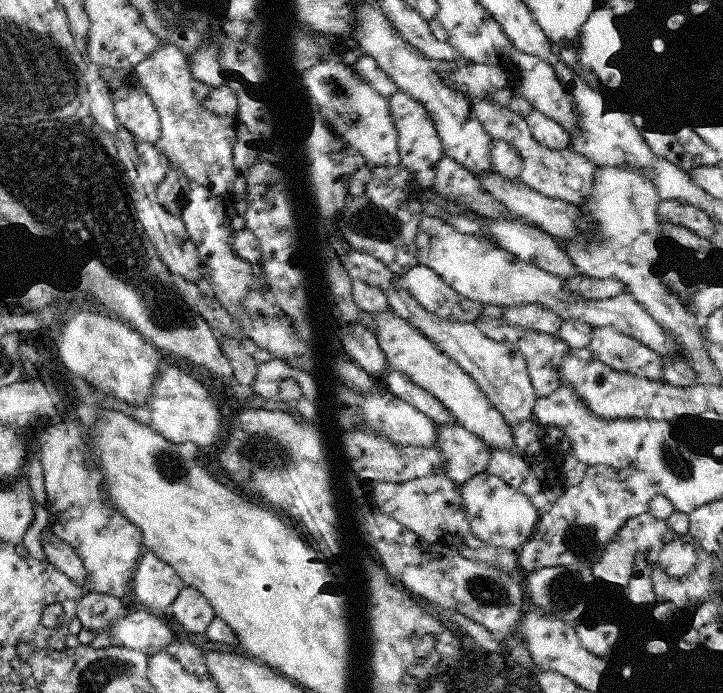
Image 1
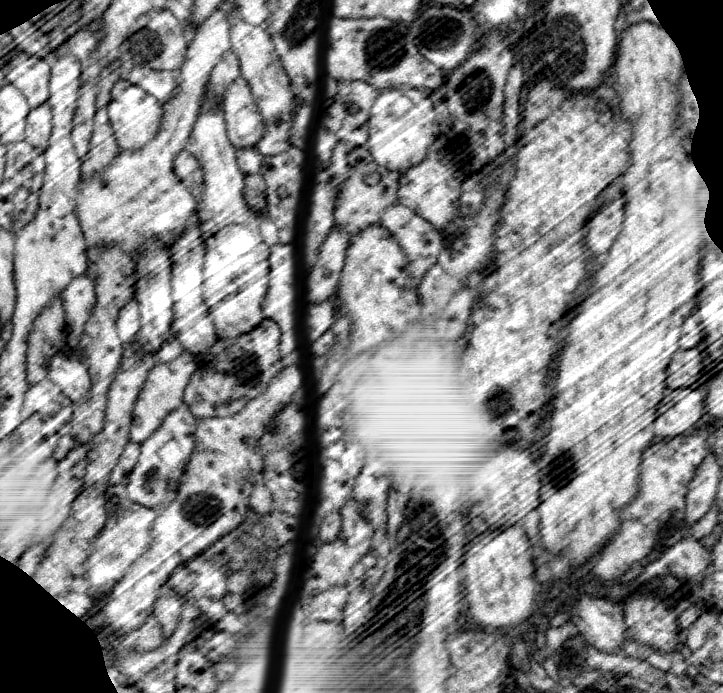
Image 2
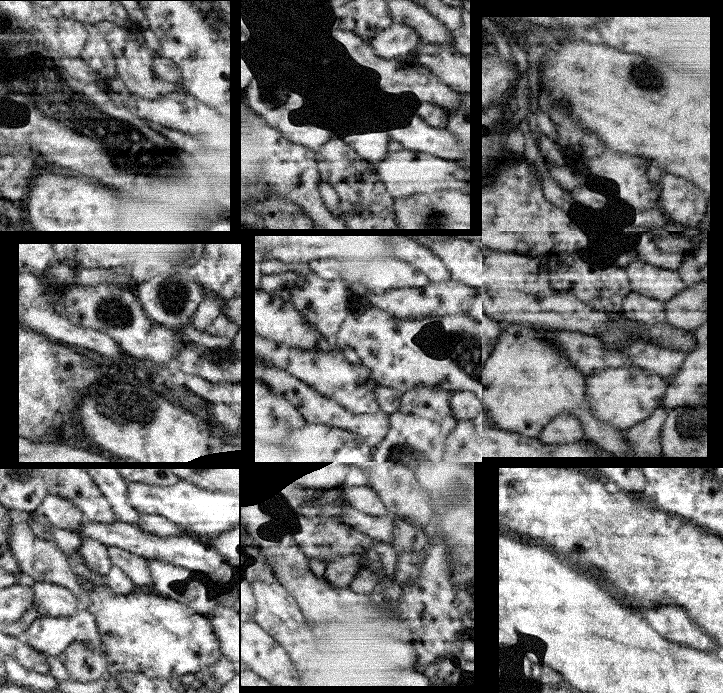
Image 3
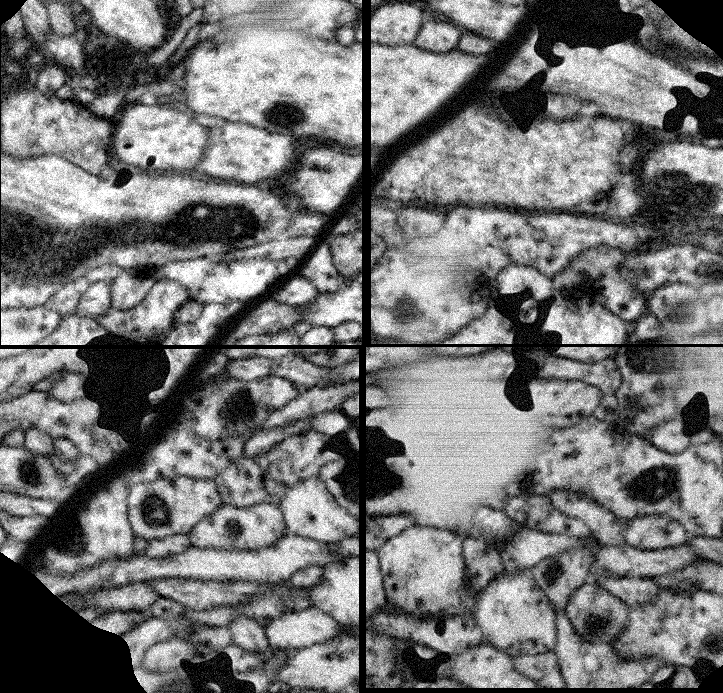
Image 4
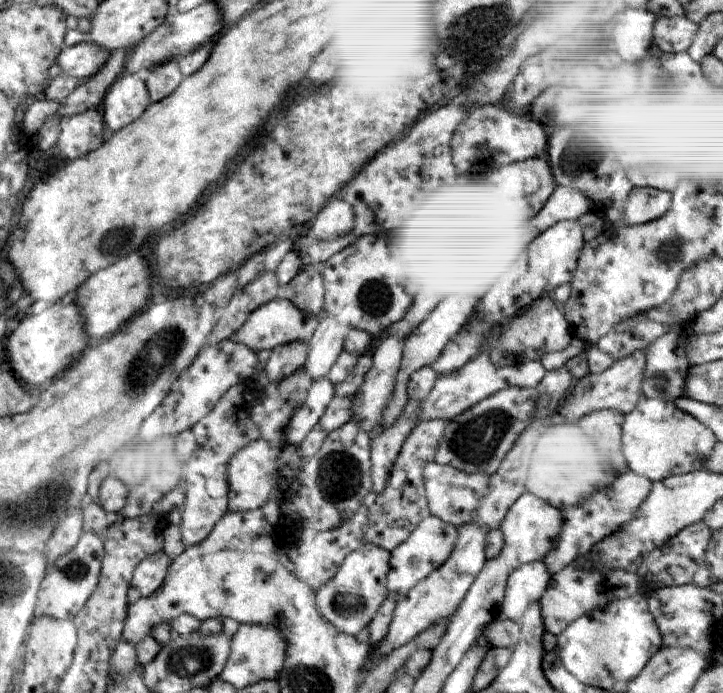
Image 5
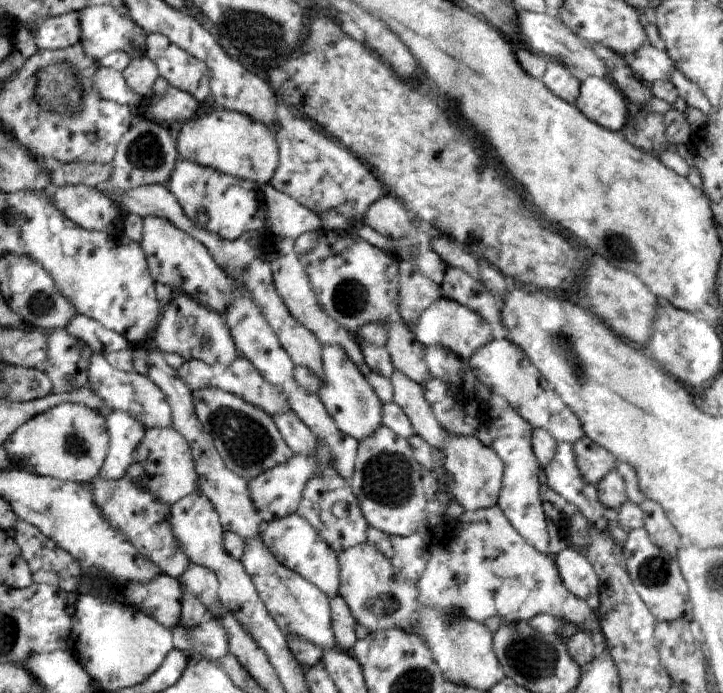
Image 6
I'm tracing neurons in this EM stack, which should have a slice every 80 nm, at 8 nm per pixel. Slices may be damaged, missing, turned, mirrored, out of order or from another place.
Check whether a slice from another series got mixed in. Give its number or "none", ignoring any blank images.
none

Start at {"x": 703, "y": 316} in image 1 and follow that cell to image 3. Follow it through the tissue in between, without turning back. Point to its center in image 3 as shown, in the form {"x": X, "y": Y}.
{"x": 643, "y": 440}

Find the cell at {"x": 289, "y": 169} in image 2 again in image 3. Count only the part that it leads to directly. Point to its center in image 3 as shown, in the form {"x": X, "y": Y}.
{"x": 323, "y": 304}

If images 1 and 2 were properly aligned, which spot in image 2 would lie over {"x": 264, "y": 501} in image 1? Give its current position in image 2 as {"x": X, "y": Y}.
{"x": 550, "y": 368}

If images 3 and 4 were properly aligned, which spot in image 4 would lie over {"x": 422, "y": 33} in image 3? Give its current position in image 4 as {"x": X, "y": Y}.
{"x": 268, "y": 648}

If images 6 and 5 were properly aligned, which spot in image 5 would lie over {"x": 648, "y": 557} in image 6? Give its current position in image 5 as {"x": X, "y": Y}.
{"x": 74, "y": 557}

